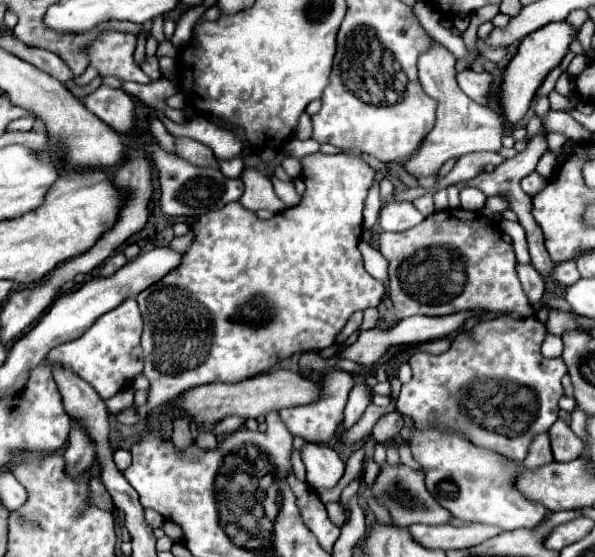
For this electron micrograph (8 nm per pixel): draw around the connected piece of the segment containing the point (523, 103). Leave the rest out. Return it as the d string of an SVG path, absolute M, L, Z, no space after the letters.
M552 22L532 34L528 34L516 54L510 58L508 66L504 68L502 74L502 84L500 84L500 96L498 96L498 106L508 122L508 126L514 126L516 122L520 122L524 118L524 114L530 108L532 96L536 94L538 86L542 84L542 80L546 78L546 74L558 66L562 62L562 58L568 52L568 44L574 40L574 30L570 28L568 22Z

